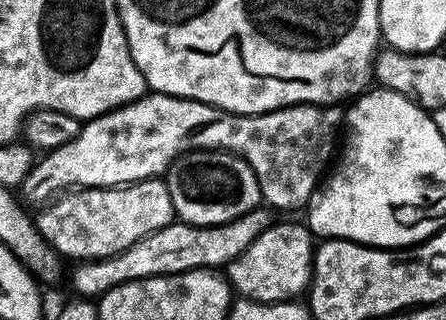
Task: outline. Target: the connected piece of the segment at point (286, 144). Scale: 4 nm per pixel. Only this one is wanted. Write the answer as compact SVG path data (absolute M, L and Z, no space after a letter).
M145 92L130 104L119 106L117 110L111 110L97 118L87 119L81 125L78 136L62 143L58 148L47 151L41 157L44 158L41 162L40 159L33 161L32 170L22 183L22 198L29 207L40 208L73 188L105 190L108 186L126 186L130 182L167 175L172 161L192 150L228 150L246 160L246 164L250 164L260 185L260 197L265 203L269 202L267 205L273 211L296 210L299 206L307 207L313 201L329 169L328 161L331 158L333 161L337 153L341 134L342 110L336 104L284 106L281 110L271 110L268 114L231 114L229 110L202 104L198 100Z

